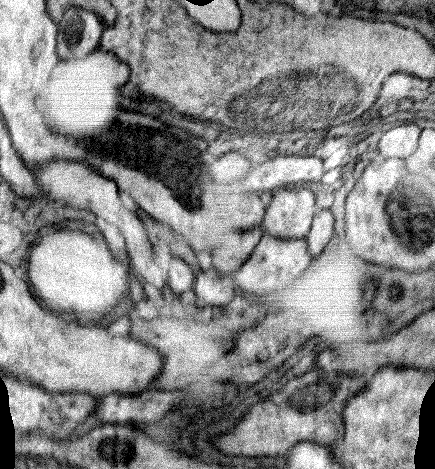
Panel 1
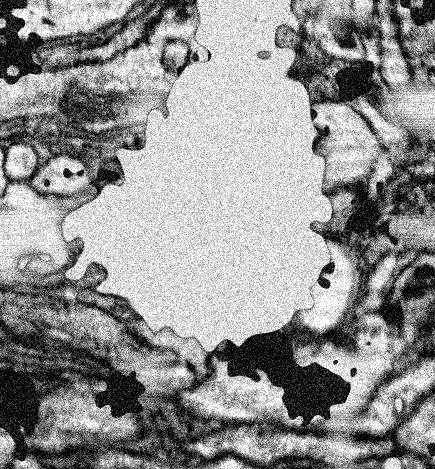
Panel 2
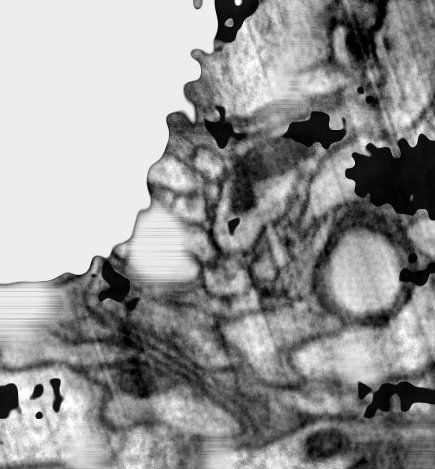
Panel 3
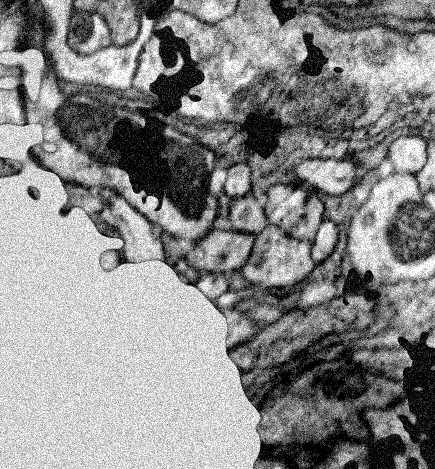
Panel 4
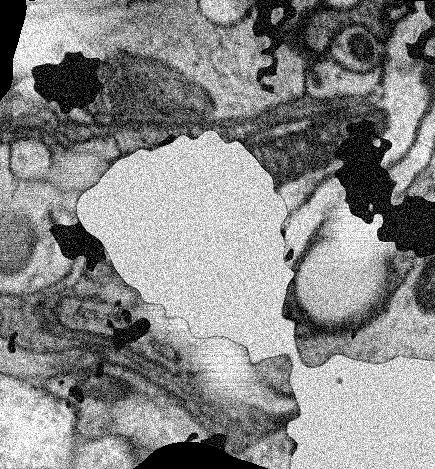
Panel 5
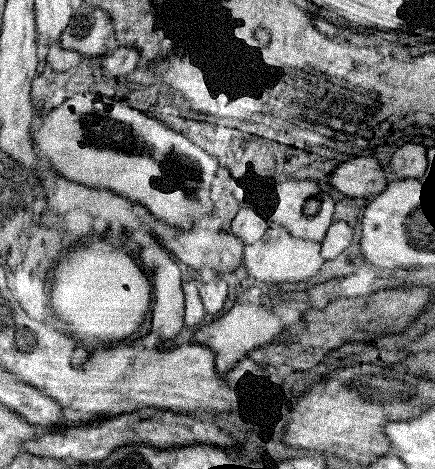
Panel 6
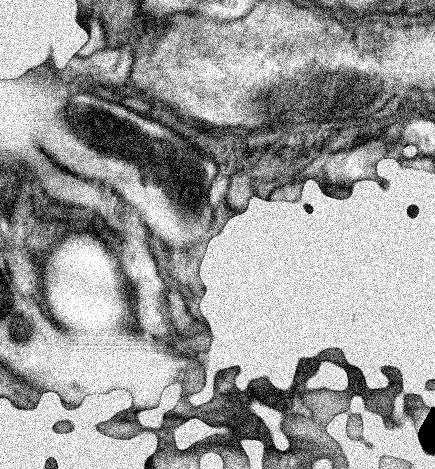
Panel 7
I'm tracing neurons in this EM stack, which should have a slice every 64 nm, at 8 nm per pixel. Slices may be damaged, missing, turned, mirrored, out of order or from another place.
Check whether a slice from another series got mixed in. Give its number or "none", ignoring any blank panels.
none

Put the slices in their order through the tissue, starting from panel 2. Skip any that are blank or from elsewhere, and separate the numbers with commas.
2, 6, 7, 4, 5, 1, 3

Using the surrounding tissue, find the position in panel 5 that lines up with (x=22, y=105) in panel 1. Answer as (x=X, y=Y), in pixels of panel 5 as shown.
(x=408, y=112)

